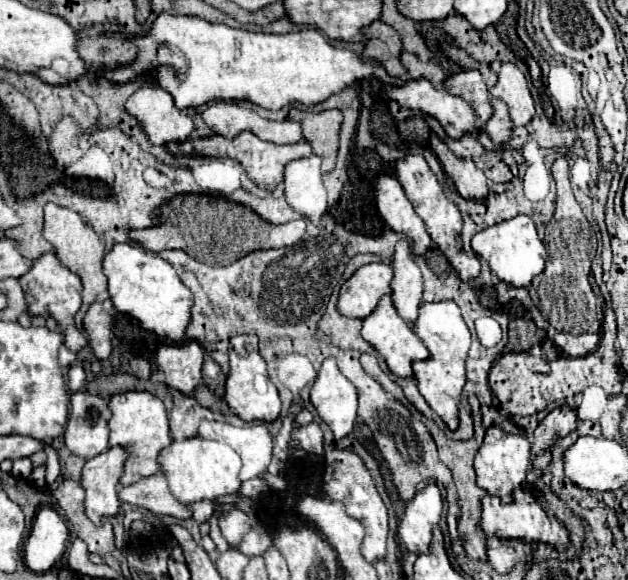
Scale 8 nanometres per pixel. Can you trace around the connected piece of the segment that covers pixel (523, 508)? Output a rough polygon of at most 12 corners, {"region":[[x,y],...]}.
{"region":[[529,492],[485,496],[487,538],[543,542],[565,552],[567,526]]}

